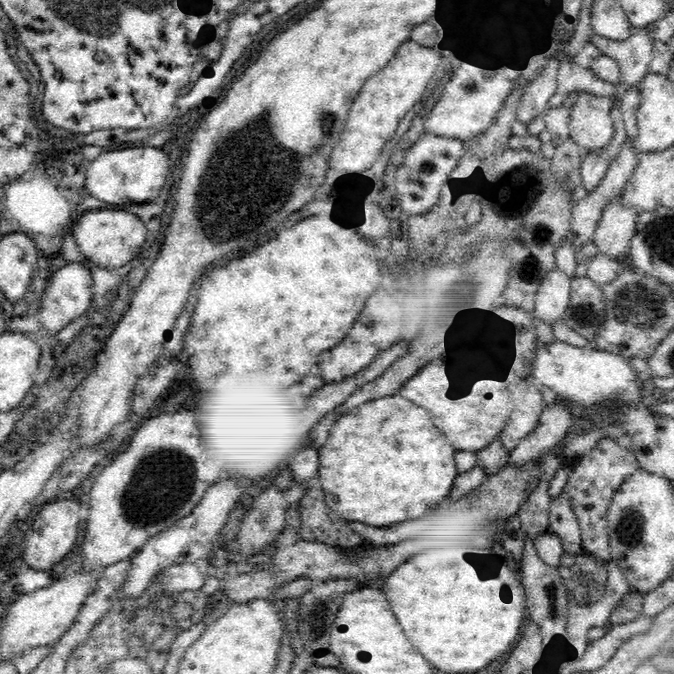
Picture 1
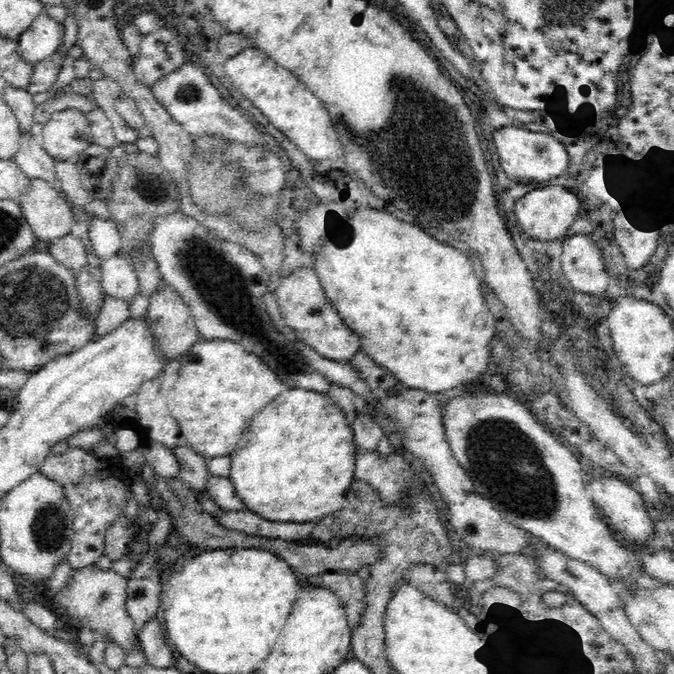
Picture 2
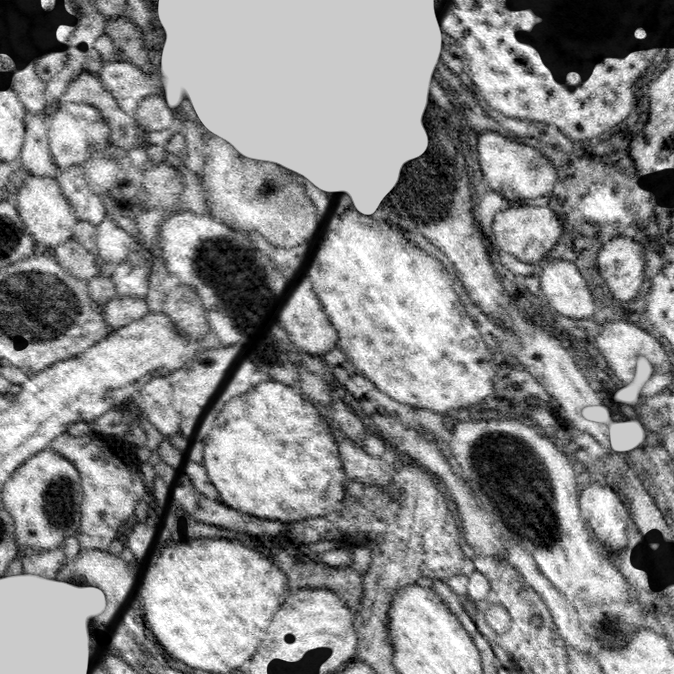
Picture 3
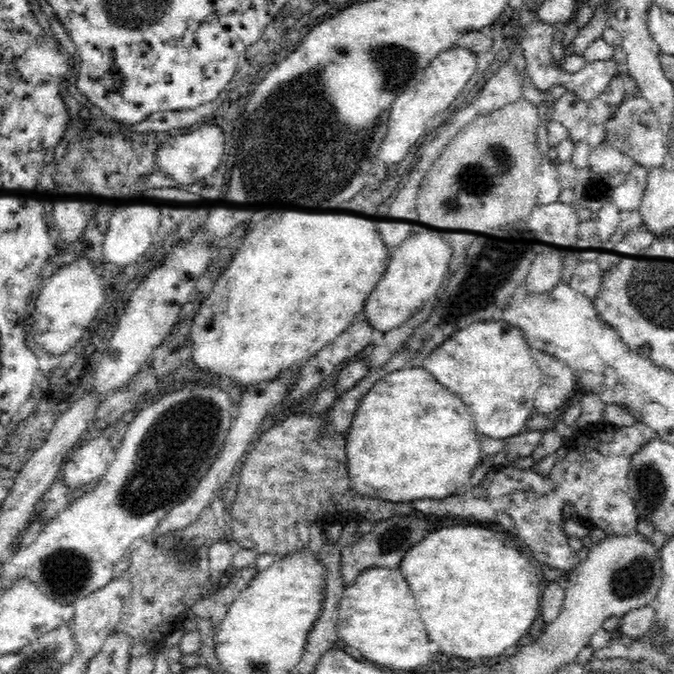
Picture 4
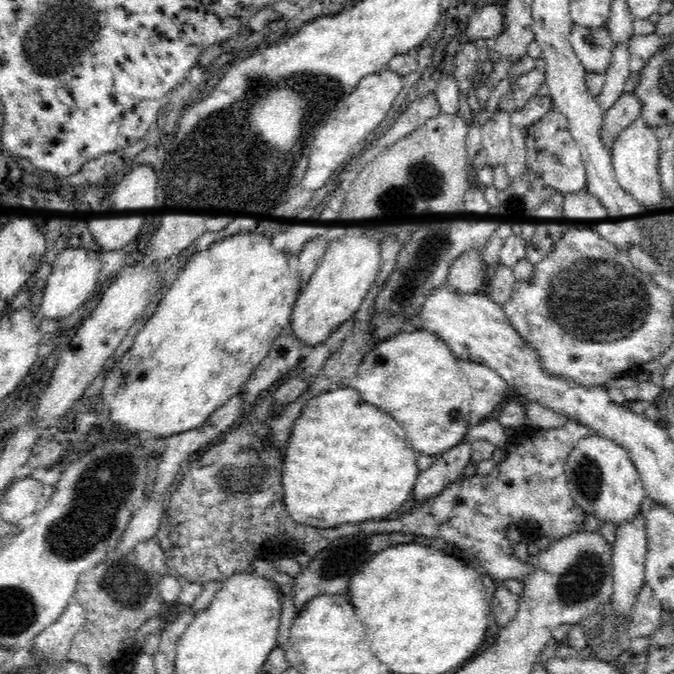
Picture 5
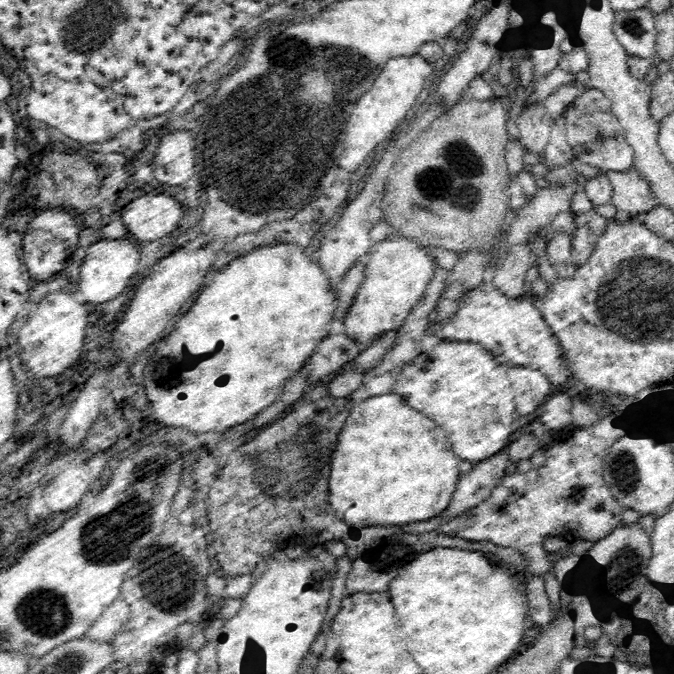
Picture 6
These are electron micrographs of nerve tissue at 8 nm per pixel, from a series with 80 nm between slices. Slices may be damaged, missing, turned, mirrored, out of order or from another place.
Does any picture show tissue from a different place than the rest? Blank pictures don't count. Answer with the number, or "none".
none

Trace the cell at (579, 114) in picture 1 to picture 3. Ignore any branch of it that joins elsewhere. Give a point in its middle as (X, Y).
(75, 131)

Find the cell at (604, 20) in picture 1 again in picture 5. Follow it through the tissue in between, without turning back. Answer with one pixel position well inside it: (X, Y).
(595, 48)

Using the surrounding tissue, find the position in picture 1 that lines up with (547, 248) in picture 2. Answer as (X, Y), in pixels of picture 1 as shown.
(116, 270)

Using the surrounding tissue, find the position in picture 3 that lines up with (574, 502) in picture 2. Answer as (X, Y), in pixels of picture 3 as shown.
(565, 519)

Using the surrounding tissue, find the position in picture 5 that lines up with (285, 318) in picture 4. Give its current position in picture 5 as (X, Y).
(208, 357)

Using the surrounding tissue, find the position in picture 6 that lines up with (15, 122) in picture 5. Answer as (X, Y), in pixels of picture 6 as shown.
(46, 95)

